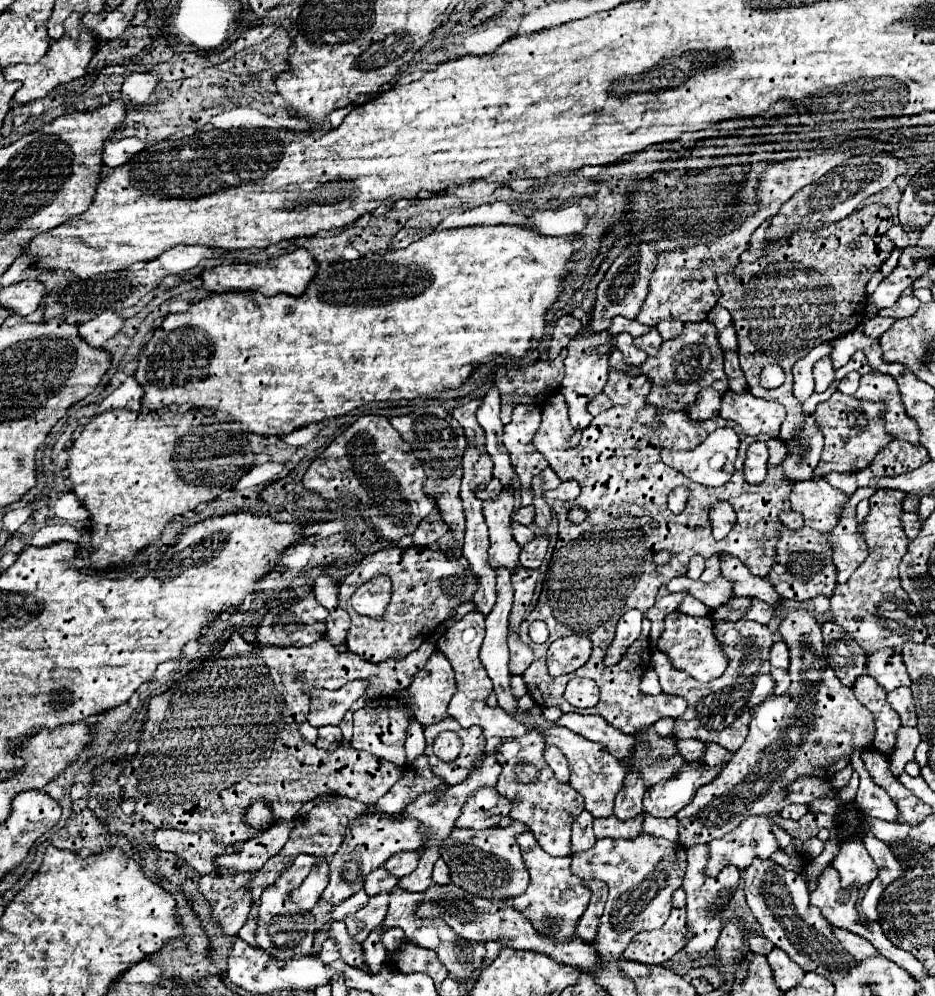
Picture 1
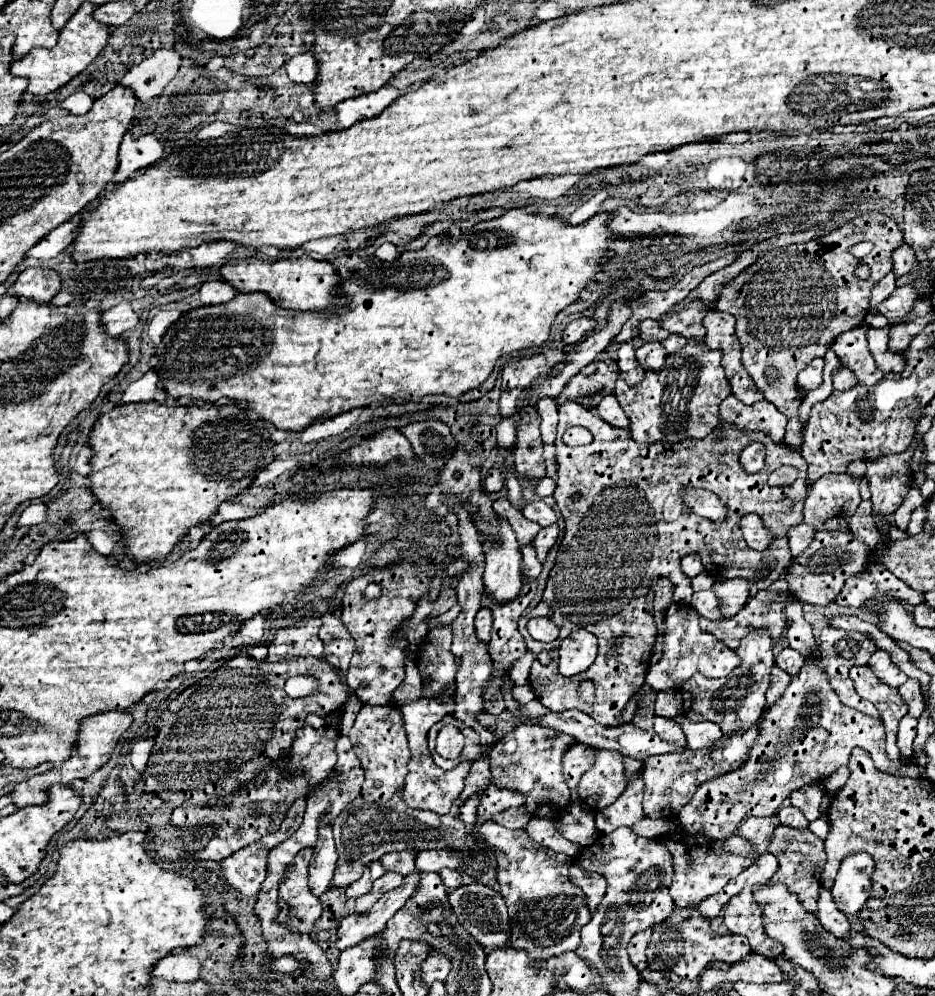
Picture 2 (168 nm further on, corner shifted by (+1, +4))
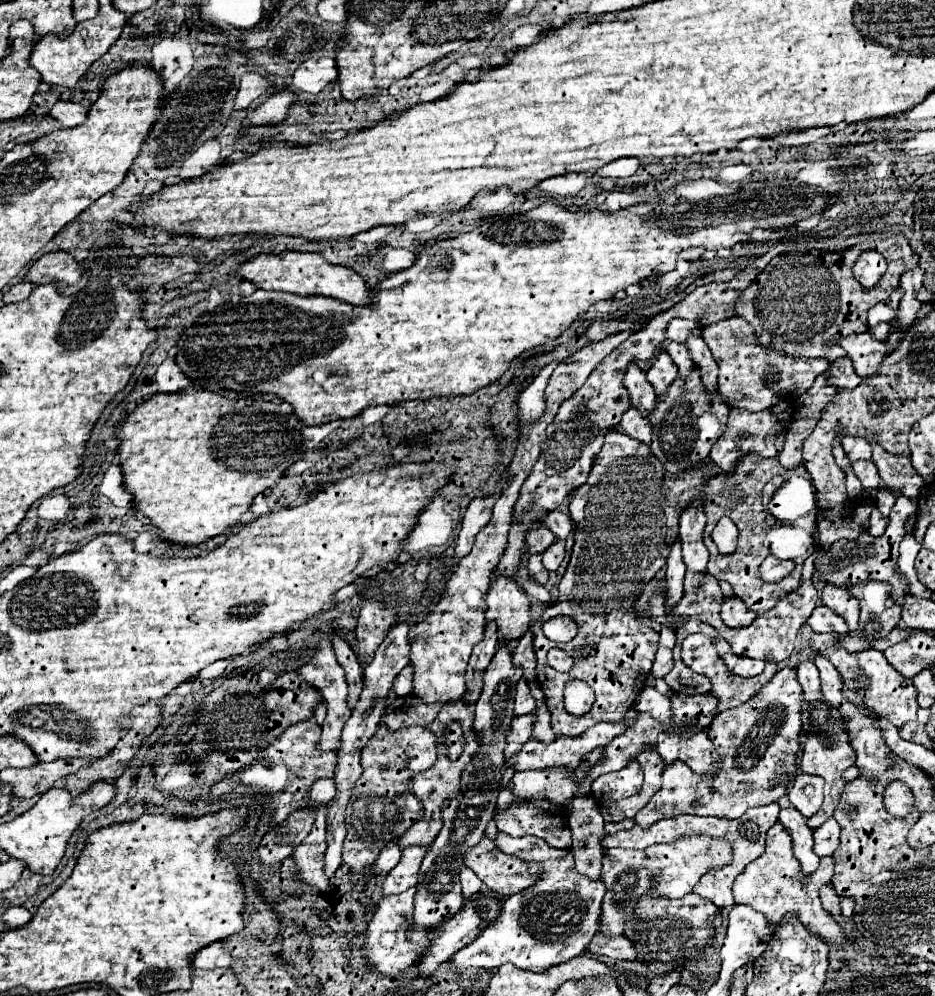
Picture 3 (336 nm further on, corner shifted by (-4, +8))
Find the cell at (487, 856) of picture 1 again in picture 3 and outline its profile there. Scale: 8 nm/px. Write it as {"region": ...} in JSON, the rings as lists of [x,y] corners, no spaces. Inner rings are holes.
{"region":[[[378,727],[376,735],[362,749],[364,773],[354,789],[346,807],[346,841],[342,859],[348,871],[364,871],[374,865],[378,853],[396,839],[402,837],[410,825],[422,817],[422,809],[412,809],[412,777],[426,771],[436,763],[436,735],[426,727],[404,727],[400,731],[388,731]],[[406,803],[406,807],[404,807]]]}

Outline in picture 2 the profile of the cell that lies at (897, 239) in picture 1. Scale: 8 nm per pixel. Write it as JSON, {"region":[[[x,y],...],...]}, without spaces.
{"region":[[[903,243],[899,249],[895,249],[895,253],[893,253],[893,271],[895,271],[895,275],[899,277],[899,275],[905,275],[905,273],[909,273],[911,269],[913,269],[913,265],[915,265],[915,251],[907,245],[907,243]]]}

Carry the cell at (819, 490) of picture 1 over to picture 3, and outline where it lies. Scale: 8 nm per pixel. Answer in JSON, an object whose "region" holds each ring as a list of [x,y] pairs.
{"region":[[[856,461],[854,473],[862,481],[864,489],[878,489],[880,487],[878,469],[876,469],[876,465],[872,465],[872,461]]]}

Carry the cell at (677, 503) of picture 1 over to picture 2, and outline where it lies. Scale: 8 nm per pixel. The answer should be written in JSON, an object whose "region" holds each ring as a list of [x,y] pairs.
{"region":[[[683,487],[681,497],[683,497],[685,505],[693,513],[697,513],[701,517],[707,517],[707,519],[711,519],[715,523],[725,521],[727,513],[729,513],[729,507],[713,491],[695,487]]]}

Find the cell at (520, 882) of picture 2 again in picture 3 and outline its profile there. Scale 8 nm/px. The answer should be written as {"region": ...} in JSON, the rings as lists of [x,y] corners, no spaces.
{"region":[[[500,835],[496,839],[496,845],[508,855],[542,863],[544,875],[532,889],[510,895],[502,905],[498,923],[482,929],[482,935],[478,939],[454,953],[450,965],[498,969],[504,963],[512,963],[520,969],[538,973],[584,953],[588,941],[598,931],[600,903],[606,893],[604,883],[576,873],[570,849],[552,849],[546,841],[532,835],[524,835],[518,839],[510,835]]]}

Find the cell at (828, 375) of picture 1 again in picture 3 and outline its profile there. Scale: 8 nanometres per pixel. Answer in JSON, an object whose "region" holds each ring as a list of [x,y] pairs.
{"region":[[[732,317],[704,327],[704,341],[712,351],[720,375],[718,375],[718,393],[730,407],[742,407],[748,411],[762,411],[778,403],[778,399],[798,398],[806,393],[814,379],[828,369],[826,359],[796,359],[784,357],[776,351],[764,349],[754,335],[754,329],[742,317]]]}

